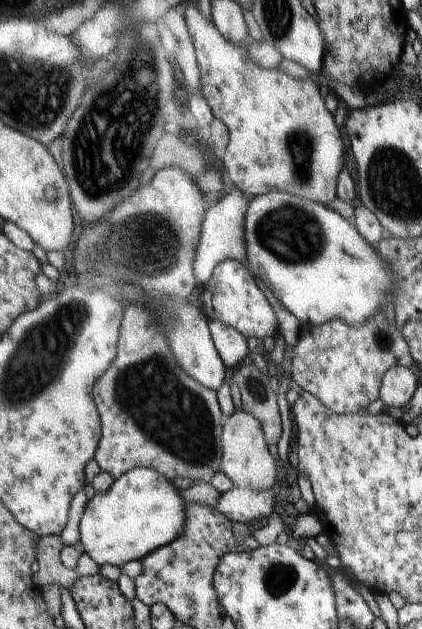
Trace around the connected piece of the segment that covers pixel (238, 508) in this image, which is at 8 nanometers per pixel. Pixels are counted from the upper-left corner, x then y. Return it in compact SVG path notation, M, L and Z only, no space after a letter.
M232 488L222 493L214 508L233 523L248 524L269 517L274 512L276 496L270 490Z

